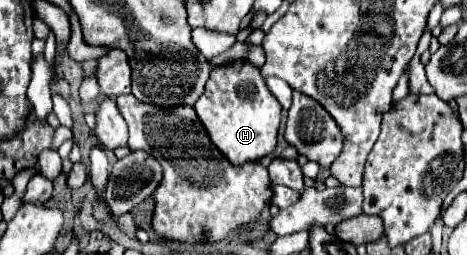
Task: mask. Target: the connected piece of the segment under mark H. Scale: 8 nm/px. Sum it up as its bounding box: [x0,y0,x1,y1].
[194,59,280,165]

